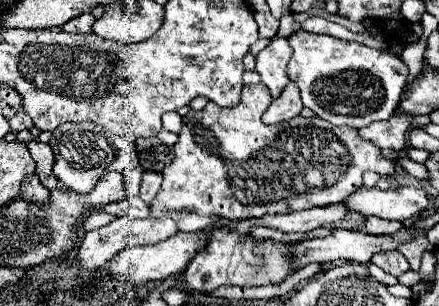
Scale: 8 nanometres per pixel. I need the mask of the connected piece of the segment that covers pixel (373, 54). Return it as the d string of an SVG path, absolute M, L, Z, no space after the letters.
M305 30L293 32L289 36L289 44L293 48L293 56L289 60L287 74L301 90L303 106L311 108L315 112L315 116L319 116L335 126L345 124L351 128L359 128L359 126L369 126L371 122L377 122L377 120L389 120L395 114L399 100L401 100L403 86L407 84L409 70L403 64L403 60L397 58L393 52L375 50L375 48L369 48L359 42L345 42L345 40L337 40L329 34L313 34L313 32L305 32Z

